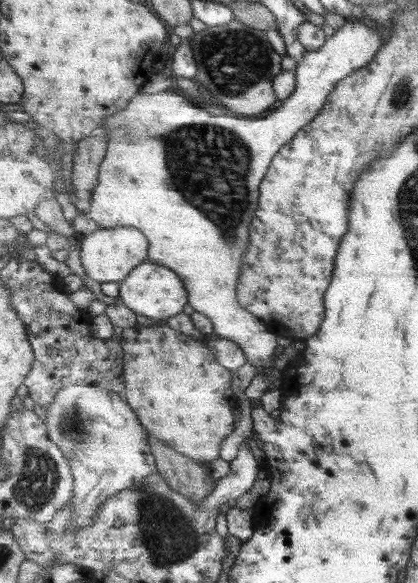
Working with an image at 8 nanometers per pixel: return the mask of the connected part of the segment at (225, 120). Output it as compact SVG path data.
M346 20L319 49L307 51L304 60L296 66L296 93L265 117L246 118L226 112L212 115L201 104L171 88L156 94L138 94L126 110L109 116L102 126L109 136L109 147L100 167L87 215L102 229L134 227L147 235L150 242L148 260L176 271L187 286L189 305L211 318L216 335L236 341L247 354L247 362L257 366L258 373L245 390L246 398L250 400L266 394L268 376L264 375L262 367L274 368L281 350L277 334L241 305L236 288L240 280L238 272L242 266L242 256L250 240L250 224L258 208L260 184L267 177L280 149L319 116L336 85L352 73L367 69L375 60L383 45L382 34L378 30L374 25L368 26L360 20Z

